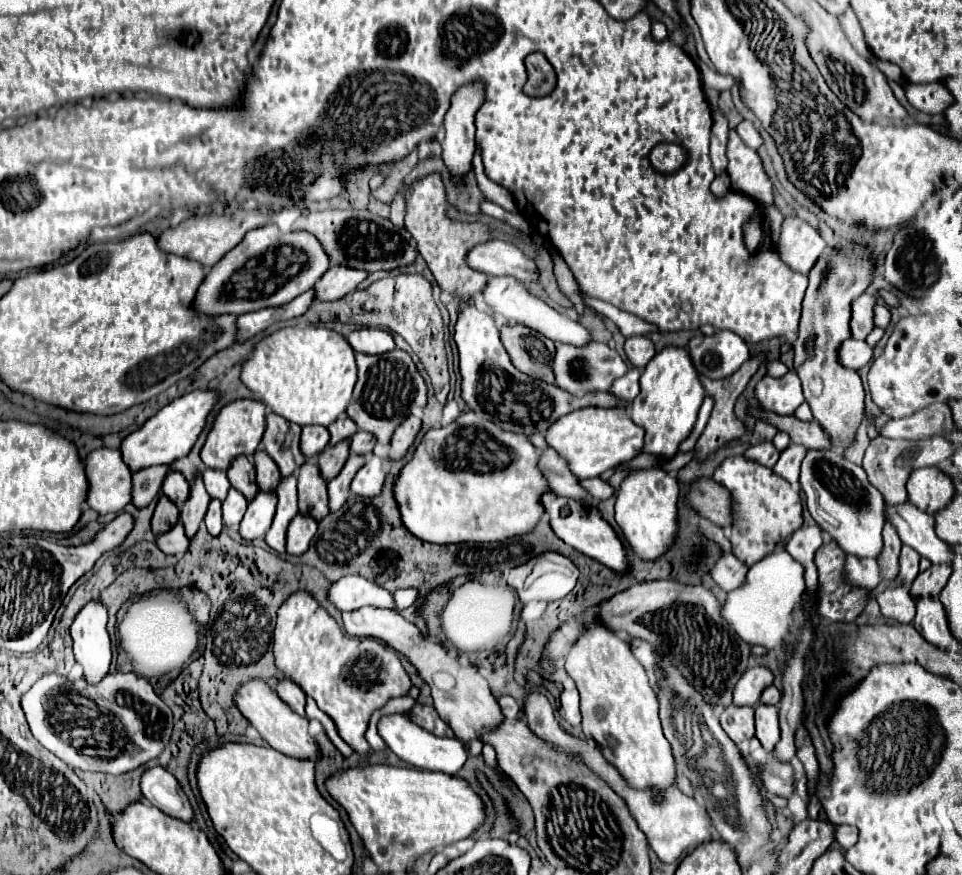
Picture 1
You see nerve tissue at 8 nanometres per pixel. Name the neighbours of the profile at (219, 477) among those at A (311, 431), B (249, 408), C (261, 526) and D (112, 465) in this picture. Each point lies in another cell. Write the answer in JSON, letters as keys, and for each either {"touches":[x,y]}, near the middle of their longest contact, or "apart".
{"A":"apart","B":{"touches":[216,469]},"C":"apart","D":"apart"}

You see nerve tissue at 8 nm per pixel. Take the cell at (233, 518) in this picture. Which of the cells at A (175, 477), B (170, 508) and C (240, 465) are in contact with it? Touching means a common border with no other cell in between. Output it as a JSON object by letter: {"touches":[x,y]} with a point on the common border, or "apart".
{"A":"apart","B":"apart","C":{"touches":[240,492]}}

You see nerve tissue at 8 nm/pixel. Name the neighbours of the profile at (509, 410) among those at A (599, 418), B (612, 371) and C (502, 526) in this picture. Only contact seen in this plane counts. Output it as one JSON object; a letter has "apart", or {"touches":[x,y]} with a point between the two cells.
{"A":{"touches":[575,410]},"B":{"touches":[579,395]},"C":{"touches":[509,430]}}

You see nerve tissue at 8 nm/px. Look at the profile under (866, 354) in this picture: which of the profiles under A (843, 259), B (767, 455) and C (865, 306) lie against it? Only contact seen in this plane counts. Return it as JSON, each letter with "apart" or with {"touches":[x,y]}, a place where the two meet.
{"A":{"touches":[840,359]},"B":"apart","C":{"touches":[858,339]}}

